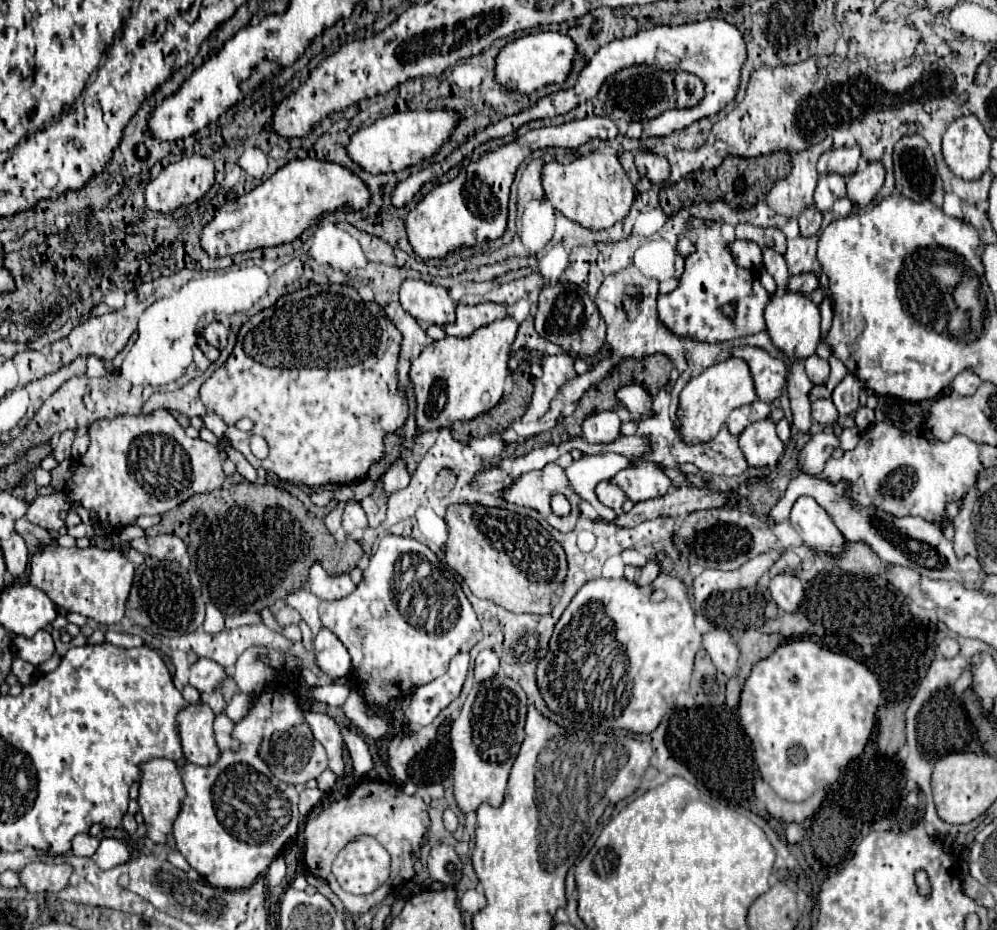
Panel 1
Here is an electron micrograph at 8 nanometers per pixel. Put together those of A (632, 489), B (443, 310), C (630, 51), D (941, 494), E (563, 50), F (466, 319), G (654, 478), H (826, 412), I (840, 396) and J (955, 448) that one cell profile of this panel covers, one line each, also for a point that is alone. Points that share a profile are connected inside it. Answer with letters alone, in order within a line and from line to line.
A G
B
C
D J
E
F
H
I

